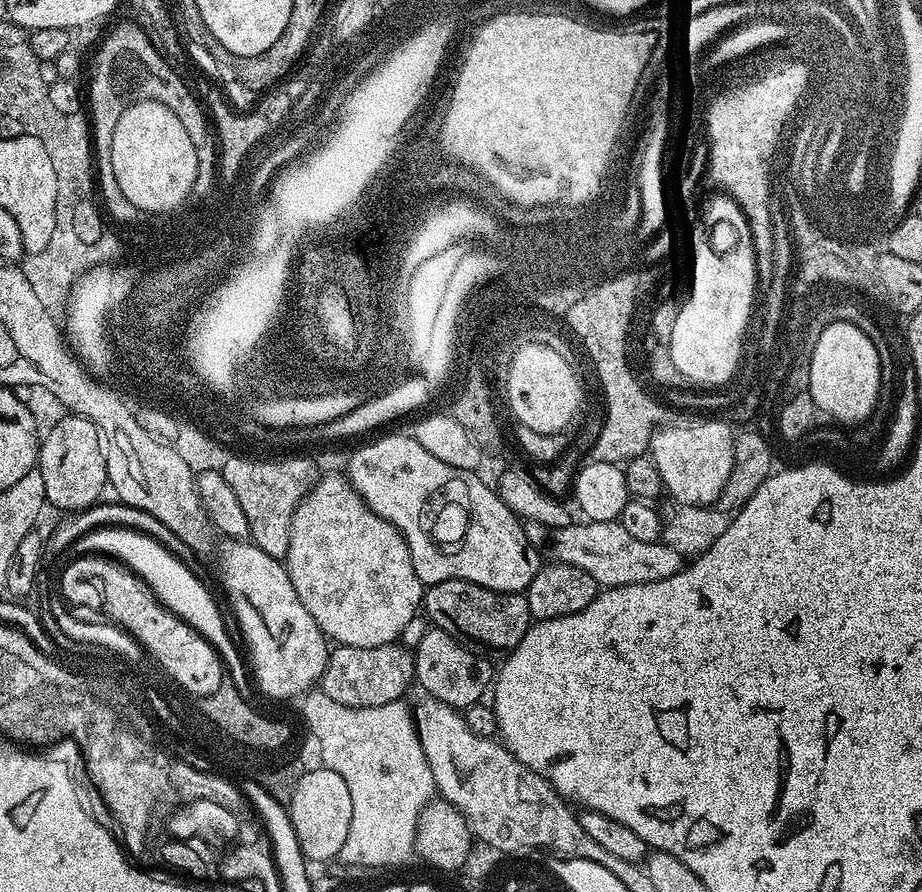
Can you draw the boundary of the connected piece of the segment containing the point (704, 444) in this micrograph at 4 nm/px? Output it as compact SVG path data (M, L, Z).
M696 418L690 426L677 426L676 432L663 432L654 437L650 455L664 484L664 492L672 495L676 504L712 506L719 501L722 486L726 486L726 478L732 473L735 445L730 423Z

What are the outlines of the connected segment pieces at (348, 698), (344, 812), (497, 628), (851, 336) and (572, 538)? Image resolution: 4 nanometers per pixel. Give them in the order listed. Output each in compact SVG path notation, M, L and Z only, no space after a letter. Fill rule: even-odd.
M399 642L373 648L341 644L329 651L324 673L320 675L318 681L318 688L326 694L326 698L334 698L334 702L342 702L342 706L351 708L386 706L390 702L400 700L403 692L408 687L413 687L415 675L415 655Z
M326 767L304 774L288 816L292 819L294 833L297 834L298 844L305 859L308 862L332 859L335 861L346 843L346 834L350 834L350 818L353 814L350 790L339 774Z
M443 580L427 585L422 612L431 627L446 630L458 643L481 654L513 652L534 623L524 592L495 592L465 580Z
M846 320L834 321L821 330L808 362L806 391L821 413L833 416L841 425L867 421L880 396L879 352L858 326Z
M615 520L610 522L573 522L565 528L551 531L540 524L528 522L524 524L524 533L534 546L544 546L548 540L548 552L552 555L549 557L553 561L578 566L578 570L586 570L586 574L590 574L590 578L594 578L594 582L601 589L630 586L642 582L658 582L662 578L670 578L674 574L678 574L686 563L685 557L670 545L663 542L638 542L638 538L632 537Z

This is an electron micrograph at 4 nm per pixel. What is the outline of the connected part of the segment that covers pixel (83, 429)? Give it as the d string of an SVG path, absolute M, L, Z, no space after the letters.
M65 414L55 421L53 428L48 433L43 433L38 444L38 470L42 474L42 486L46 486L45 501L56 508L61 508L61 513L71 514L80 511L81 508L89 508L97 503L100 496L109 487L106 474L106 458L104 457L104 445L100 438L100 431L84 416Z

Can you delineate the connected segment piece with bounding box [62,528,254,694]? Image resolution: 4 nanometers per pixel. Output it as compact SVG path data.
M99 528L74 542L65 551L62 557L64 564L72 564L81 556L101 555L111 558L124 565L140 576L150 586L150 590L167 606L182 622L189 624L210 646L220 655L220 663L224 665L227 679L243 694L251 693L254 684L250 679L250 668L242 655L241 649L230 642L230 634L226 634L226 626L222 622L222 614L218 614L218 602L212 596L212 588L204 585L201 577L192 573L180 559L166 550L154 538L142 534L138 530L129 528Z

